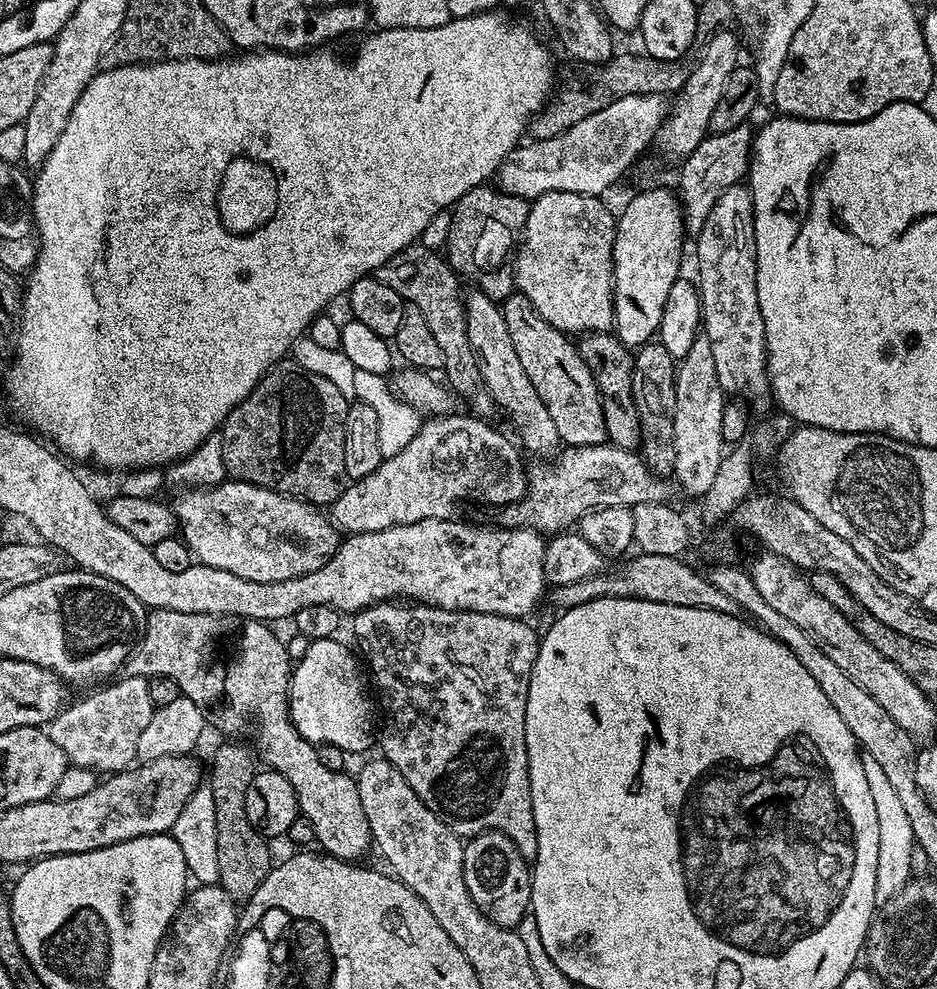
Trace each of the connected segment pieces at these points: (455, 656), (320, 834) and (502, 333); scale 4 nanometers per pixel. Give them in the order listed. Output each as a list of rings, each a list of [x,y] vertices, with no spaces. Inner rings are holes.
[[[396,602],[373,604],[371,608],[364,608],[351,617],[352,632],[356,635],[357,645],[355,644],[355,647],[358,649],[363,663],[370,669],[370,676],[374,681],[379,703],[380,700],[384,703],[385,716],[384,720],[382,716],[382,735],[378,740],[378,744],[384,747],[383,759],[389,760],[400,771],[402,778],[406,778],[406,782],[414,790],[414,794],[418,794],[418,798],[423,804],[435,816],[440,817],[457,836],[471,838],[479,836],[482,832],[505,832],[515,842],[516,848],[524,860],[535,861],[538,838],[534,826],[534,810],[532,809],[530,778],[528,777],[528,755],[526,754],[526,698],[530,686],[532,663],[538,658],[541,637],[538,632],[536,636],[535,630],[528,625],[528,622],[520,618],[496,616],[492,612],[466,612],[431,606],[399,608],[400,606]]]
[[[154,608],[148,612],[148,625],[144,631],[144,636],[139,642],[135,652],[130,657],[130,672],[134,676],[143,676],[145,678],[155,679],[172,679],[180,688],[181,696],[190,698],[190,702],[195,704],[204,711],[207,723],[212,724],[218,731],[224,735],[224,738],[248,738],[244,736],[260,736],[254,743],[255,751],[258,753],[259,759],[264,760],[269,769],[278,774],[282,774],[282,778],[286,778],[286,782],[290,782],[290,786],[294,786],[294,794],[298,805],[299,815],[305,816],[314,826],[314,834],[316,835],[316,844],[329,856],[336,856],[339,860],[349,862],[359,861],[359,856],[364,856],[373,847],[372,831],[366,822],[366,814],[362,810],[362,798],[358,798],[358,790],[356,789],[356,781],[351,775],[344,772],[331,772],[326,770],[326,766],[322,766],[322,762],[318,758],[316,748],[309,740],[303,740],[298,734],[298,730],[292,724],[292,719],[288,713],[288,686],[292,678],[293,661],[288,661],[288,652],[284,649],[284,644],[271,632],[267,623],[258,620],[245,620],[242,616],[211,616],[210,614],[182,614],[178,610],[162,610]]]
[[[472,290],[469,293],[463,297],[464,317],[468,341],[480,365],[483,387],[492,397],[493,405],[512,419],[525,450],[533,452],[536,458],[551,457],[562,441],[550,418],[550,410],[546,410],[542,398],[538,398],[538,390],[534,390],[526,370],[522,370],[522,362],[518,362],[518,350],[514,350],[514,342],[510,342],[510,330],[501,305],[481,292]]]

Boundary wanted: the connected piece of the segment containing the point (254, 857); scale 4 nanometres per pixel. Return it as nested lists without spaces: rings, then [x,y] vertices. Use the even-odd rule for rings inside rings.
[[[224,742],[212,756],[212,797],[214,814],[218,814],[219,885],[237,902],[246,902],[258,890],[274,867],[269,841],[246,818],[246,792],[258,771],[253,749],[244,742]],[[257,764],[257,765],[256,765]],[[268,843],[268,844],[267,844]]]

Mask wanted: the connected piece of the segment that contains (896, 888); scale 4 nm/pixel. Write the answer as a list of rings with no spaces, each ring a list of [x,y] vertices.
[[[862,755],[862,770],[866,770],[866,782],[870,786],[870,794],[874,798],[874,810],[878,813],[878,874],[874,886],[874,898],[877,905],[883,906],[891,902],[894,894],[898,894],[913,879],[912,855],[917,855],[918,845],[914,838],[914,830],[910,830],[910,818],[898,798],[898,790],[890,783],[890,778],[878,766],[873,756]]]

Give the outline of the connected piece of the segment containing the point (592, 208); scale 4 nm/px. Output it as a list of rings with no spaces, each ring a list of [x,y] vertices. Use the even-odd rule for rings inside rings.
[[[547,192],[531,201],[522,239],[514,256],[514,284],[550,326],[565,334],[613,331],[612,251],[617,217],[598,196],[573,192]]]

